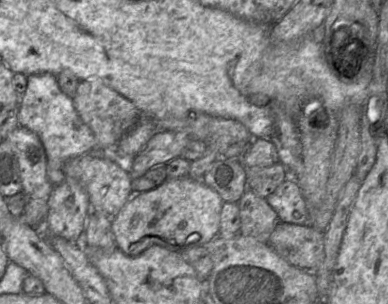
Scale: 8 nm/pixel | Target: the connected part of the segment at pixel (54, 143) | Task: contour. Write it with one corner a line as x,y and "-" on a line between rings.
48,72
26,75
27,87
20,96
19,126
34,132
41,140
47,156
48,178
55,186
64,180
63,166
71,158
90,153
97,148
93,131
77,113
73,99
59,87
57,77

